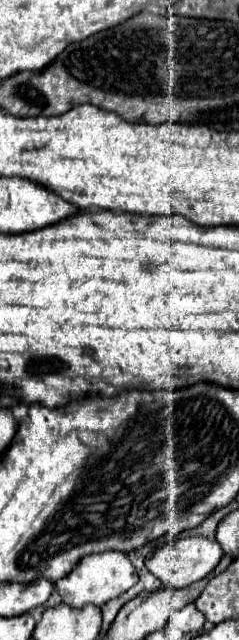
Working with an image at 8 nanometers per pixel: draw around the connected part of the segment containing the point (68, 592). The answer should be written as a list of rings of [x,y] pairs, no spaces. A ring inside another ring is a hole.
[[[100,552],[100,554],[90,554],[88,558],[82,558],[66,578],[56,582],[56,590],[62,596],[62,602],[68,606],[76,606],[76,608],[86,604],[104,606],[112,598],[130,590],[136,582],[138,582],[138,574],[124,552]]]

